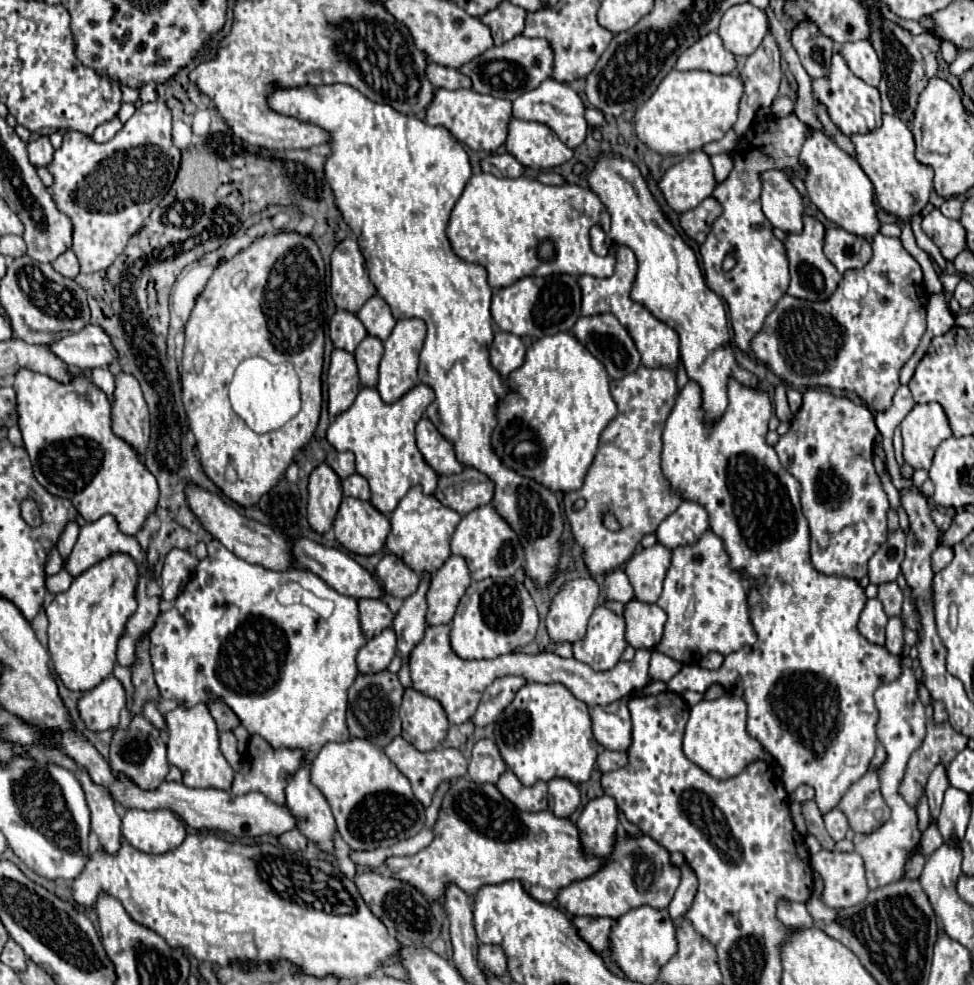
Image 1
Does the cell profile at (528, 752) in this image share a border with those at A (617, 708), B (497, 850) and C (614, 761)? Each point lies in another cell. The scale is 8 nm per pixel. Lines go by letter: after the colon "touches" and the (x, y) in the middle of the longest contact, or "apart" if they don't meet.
A: touches (592, 730)
B: apart
C: touches (597, 756)

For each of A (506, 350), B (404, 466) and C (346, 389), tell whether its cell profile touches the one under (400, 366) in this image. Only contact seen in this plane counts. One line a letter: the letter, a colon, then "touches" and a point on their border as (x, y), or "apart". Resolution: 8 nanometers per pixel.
A: apart
B: touches (398, 399)
C: apart

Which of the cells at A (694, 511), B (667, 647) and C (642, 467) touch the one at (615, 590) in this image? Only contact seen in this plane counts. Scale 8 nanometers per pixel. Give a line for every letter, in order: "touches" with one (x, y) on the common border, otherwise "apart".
A: apart
B: apart
C: touches (612, 569)

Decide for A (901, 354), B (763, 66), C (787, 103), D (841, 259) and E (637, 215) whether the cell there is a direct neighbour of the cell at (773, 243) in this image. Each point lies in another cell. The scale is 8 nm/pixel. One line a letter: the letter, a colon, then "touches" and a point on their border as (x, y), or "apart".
A: touches (763, 325)
B: touches (749, 128)
C: touches (782, 116)
D: apart
E: touches (709, 287)

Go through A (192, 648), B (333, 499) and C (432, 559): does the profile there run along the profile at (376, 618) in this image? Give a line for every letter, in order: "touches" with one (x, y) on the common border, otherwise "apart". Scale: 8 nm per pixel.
A: touches (359, 621)
B: apart
C: apart

